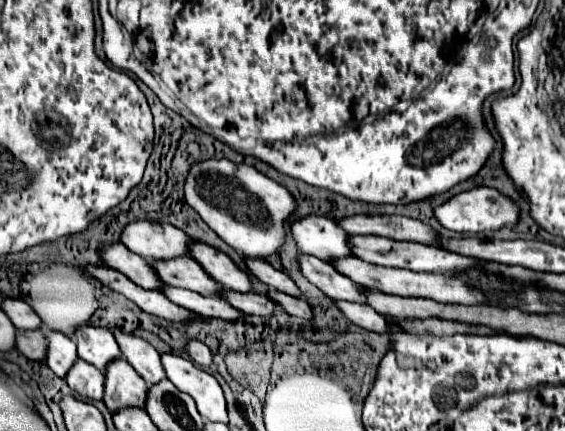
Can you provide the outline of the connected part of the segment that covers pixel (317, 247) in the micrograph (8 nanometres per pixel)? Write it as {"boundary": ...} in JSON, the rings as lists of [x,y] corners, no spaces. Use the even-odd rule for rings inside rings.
{"boundary":[[[305,216],[291,222],[291,236],[301,254],[311,254],[321,260],[331,260],[339,256],[349,256],[345,244],[347,234],[325,216]]]}

